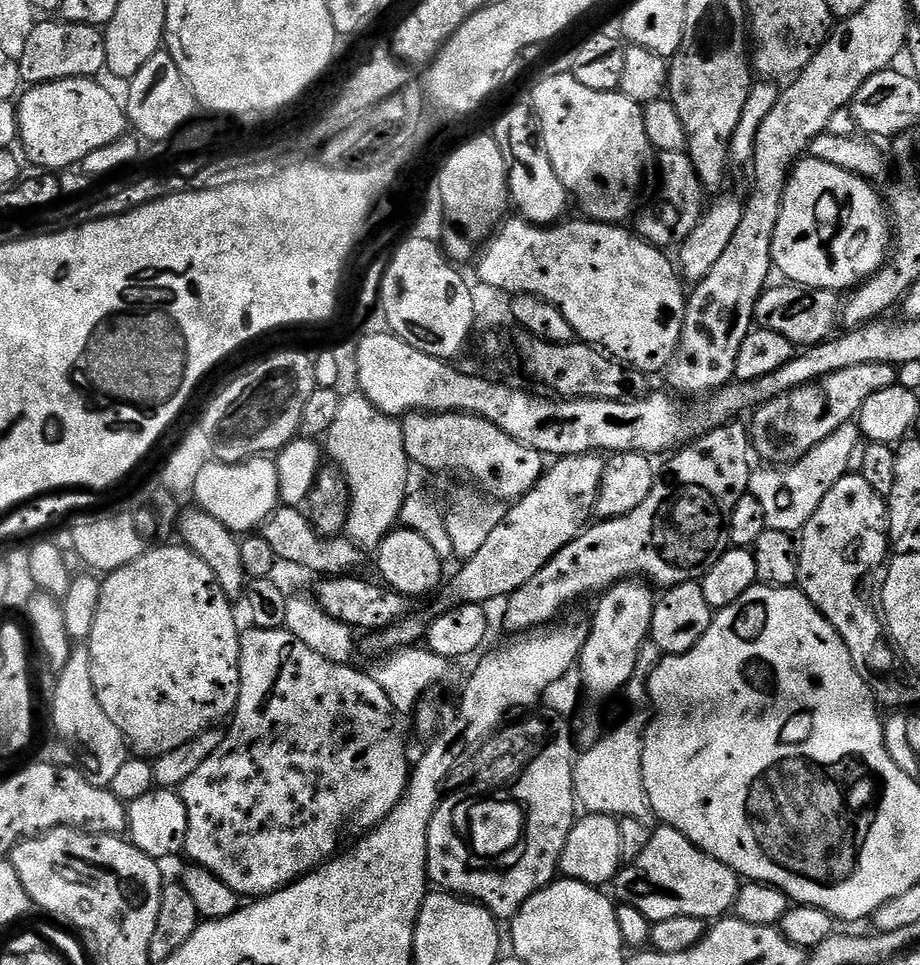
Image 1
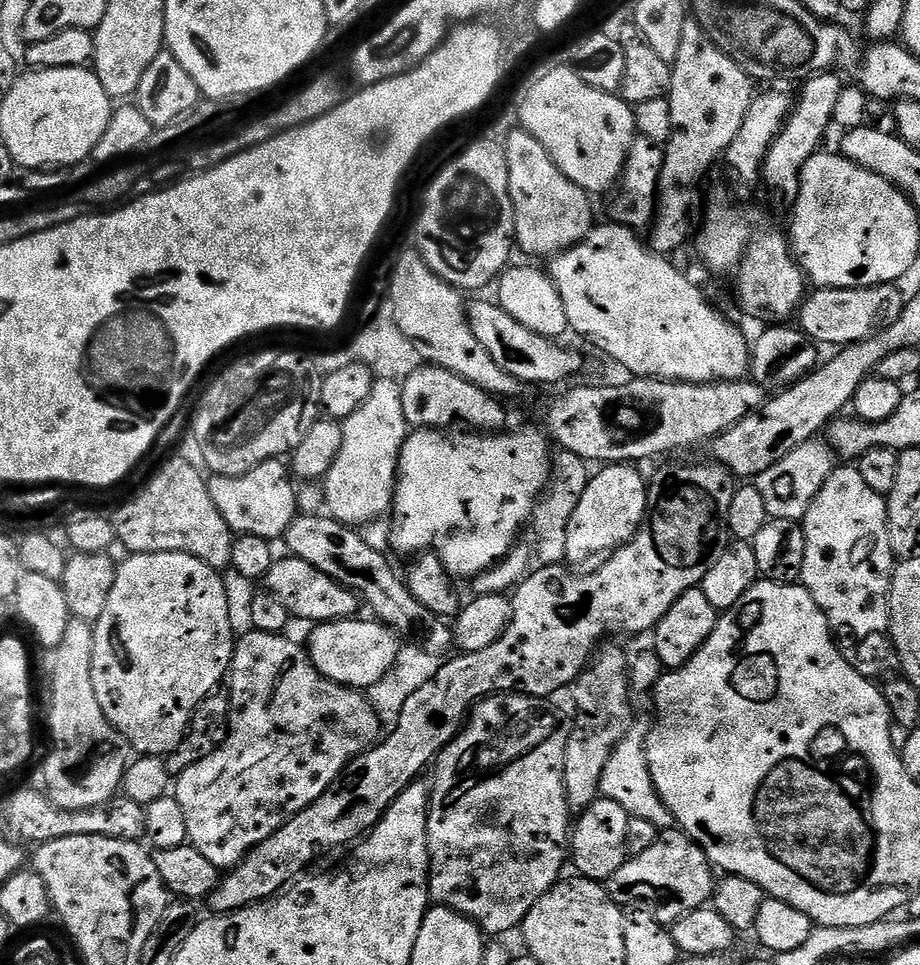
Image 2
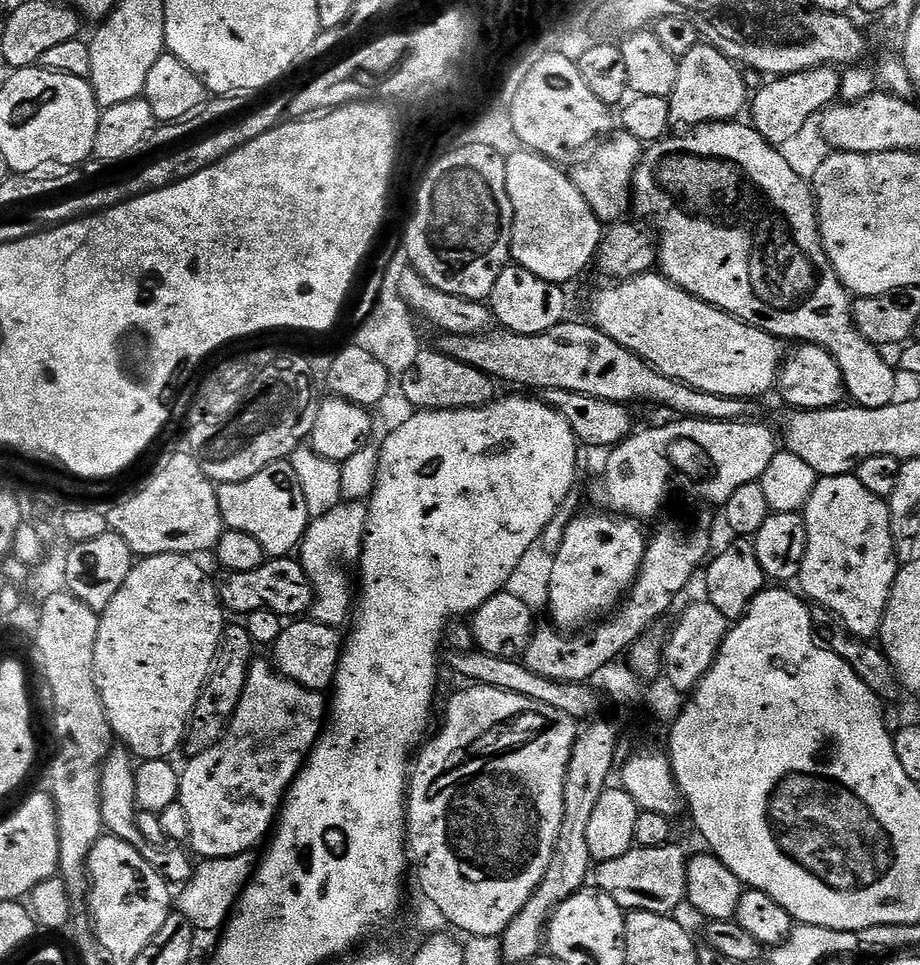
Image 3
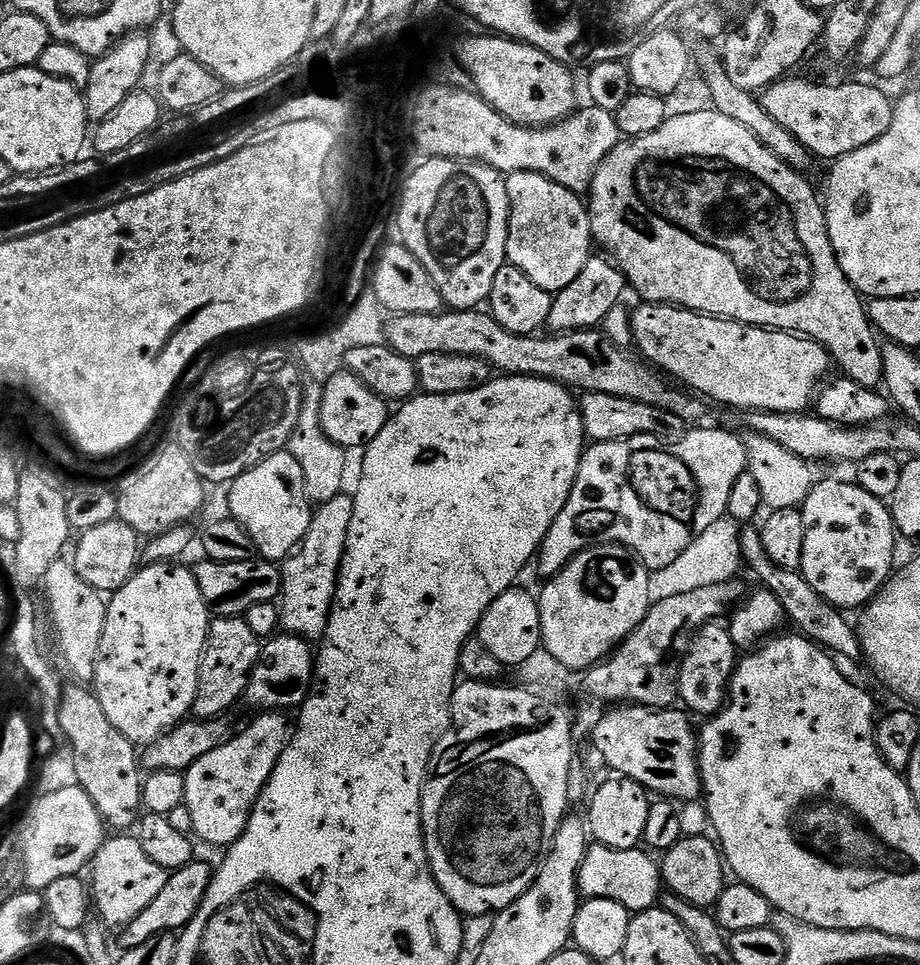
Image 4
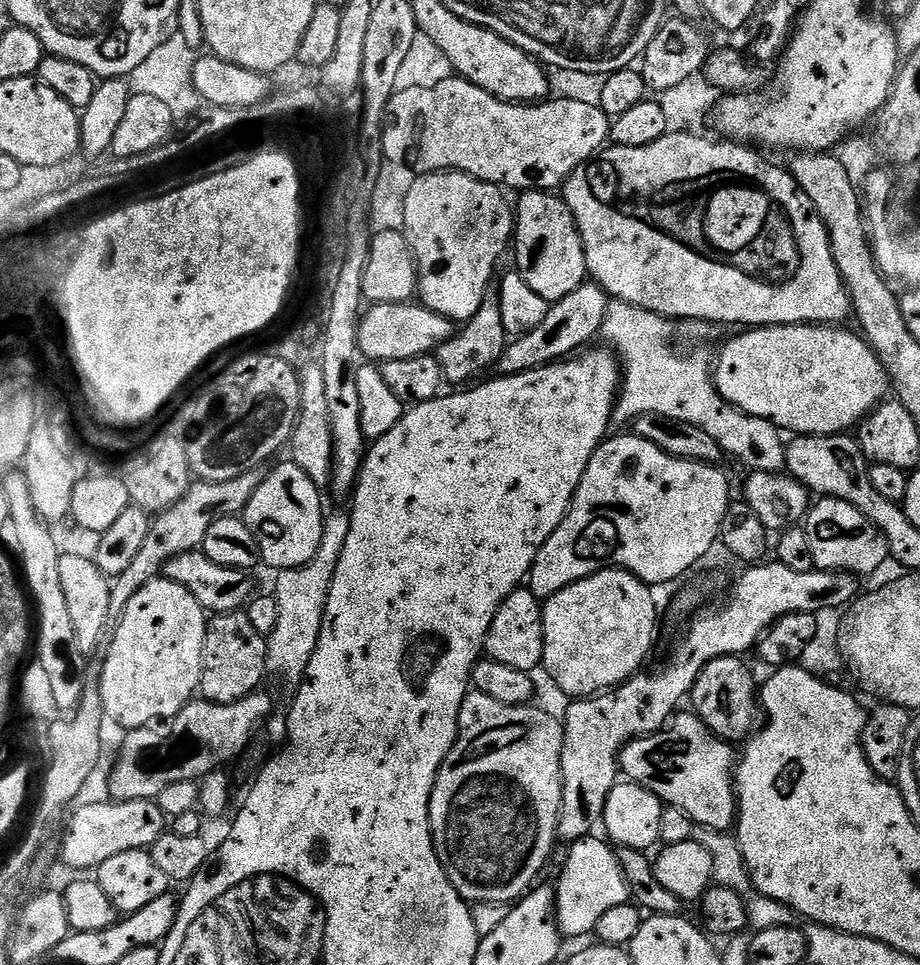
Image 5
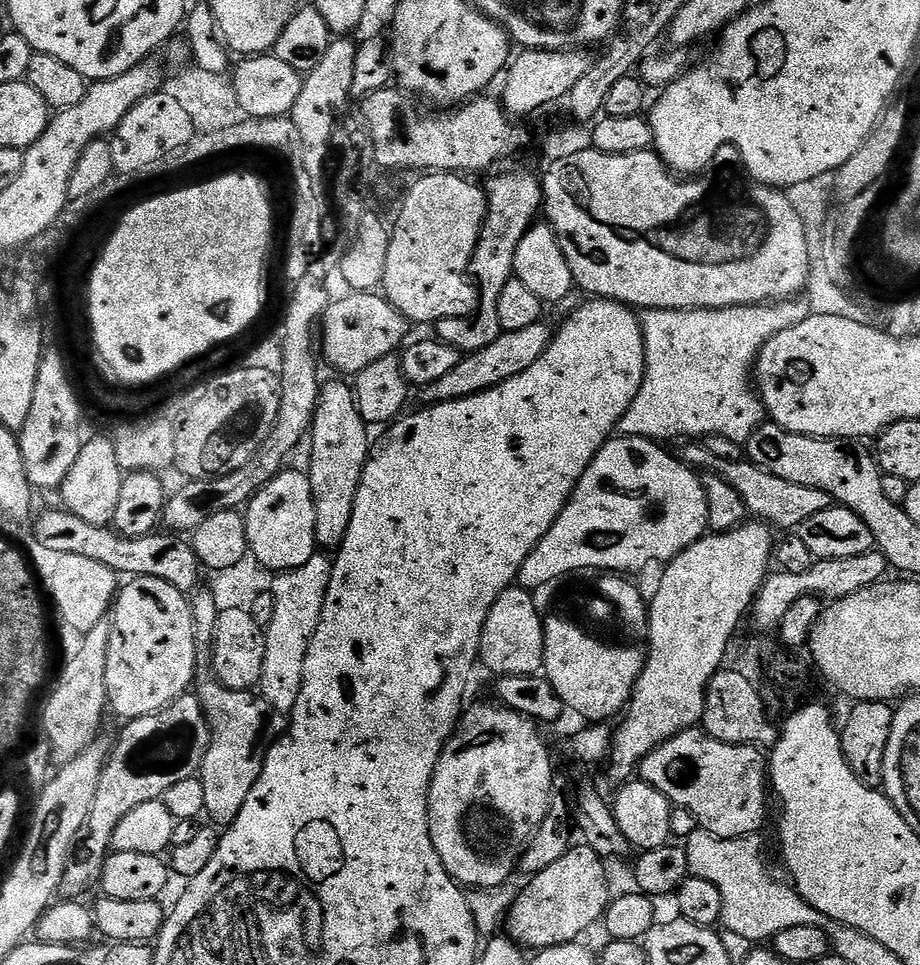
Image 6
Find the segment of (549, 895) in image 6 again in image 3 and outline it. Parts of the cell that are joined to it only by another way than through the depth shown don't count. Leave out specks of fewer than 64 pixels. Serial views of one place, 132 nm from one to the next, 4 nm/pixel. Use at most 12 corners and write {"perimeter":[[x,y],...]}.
{"perimeter":[[675,843],[599,861],[594,884],[633,912],[675,913],[689,857]]}

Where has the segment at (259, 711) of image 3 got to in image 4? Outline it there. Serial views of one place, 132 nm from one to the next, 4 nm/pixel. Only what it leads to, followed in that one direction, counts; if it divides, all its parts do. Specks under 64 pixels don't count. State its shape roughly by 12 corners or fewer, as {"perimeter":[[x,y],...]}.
{"perimeter":[[264,710],[184,772],[195,839],[246,830],[294,731]]}

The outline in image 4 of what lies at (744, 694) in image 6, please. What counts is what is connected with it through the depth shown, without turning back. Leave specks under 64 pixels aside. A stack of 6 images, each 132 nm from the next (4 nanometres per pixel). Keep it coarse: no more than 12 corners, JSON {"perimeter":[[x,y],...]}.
{"perimeter":[[727,627],[696,633],[680,661],[689,713],[724,707],[738,650]]}

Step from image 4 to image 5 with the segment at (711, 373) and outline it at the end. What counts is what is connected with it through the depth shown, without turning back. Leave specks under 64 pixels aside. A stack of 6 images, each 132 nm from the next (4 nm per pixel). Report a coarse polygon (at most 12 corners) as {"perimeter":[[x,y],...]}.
{"perimeter":[[844,326],[744,330],[720,397],[801,436],[855,429],[890,381]]}

